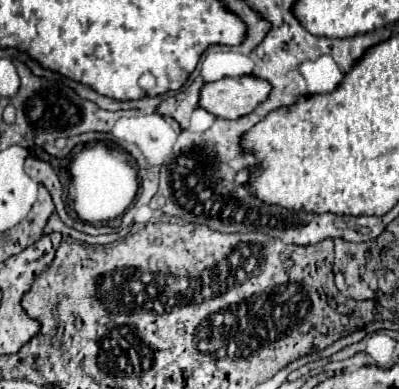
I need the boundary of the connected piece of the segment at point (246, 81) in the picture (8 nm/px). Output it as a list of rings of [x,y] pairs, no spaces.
[[[257,76],[221,78],[209,82],[201,90],[199,106],[217,118],[237,120],[253,112],[271,94],[271,84],[267,80],[257,80]]]

